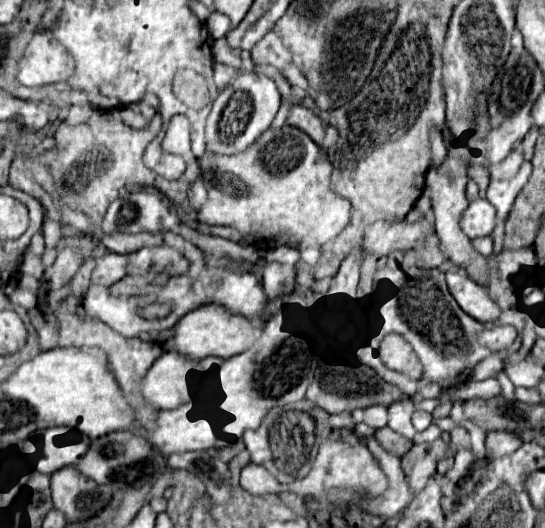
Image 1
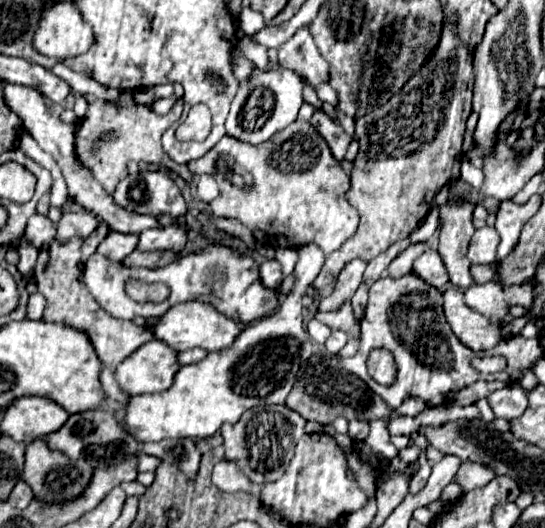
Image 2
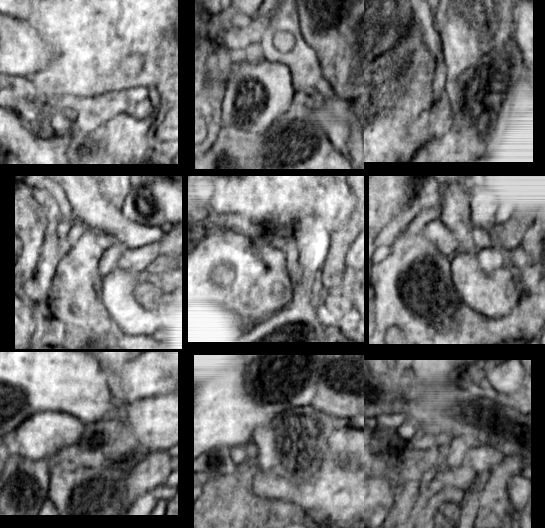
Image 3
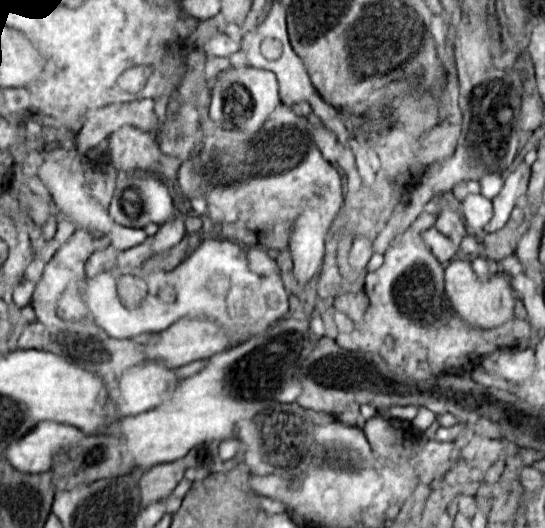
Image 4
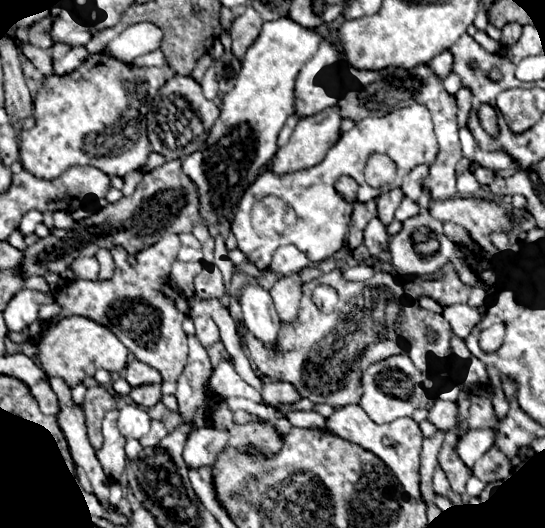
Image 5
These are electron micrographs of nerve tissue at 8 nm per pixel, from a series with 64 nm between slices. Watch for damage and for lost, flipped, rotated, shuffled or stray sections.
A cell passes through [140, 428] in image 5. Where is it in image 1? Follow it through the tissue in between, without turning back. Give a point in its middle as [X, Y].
[479, 220]

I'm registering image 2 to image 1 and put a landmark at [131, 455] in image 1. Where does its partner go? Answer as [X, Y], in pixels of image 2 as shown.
[107, 435]

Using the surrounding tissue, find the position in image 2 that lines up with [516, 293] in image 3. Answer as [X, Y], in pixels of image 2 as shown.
[504, 333]

